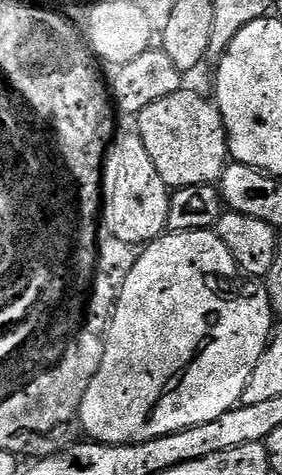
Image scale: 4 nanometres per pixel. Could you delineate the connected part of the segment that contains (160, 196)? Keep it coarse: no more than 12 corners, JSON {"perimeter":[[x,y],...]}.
{"perimeter":[[141,133],[101,169],[104,230],[135,248],[166,233],[171,188]]}

